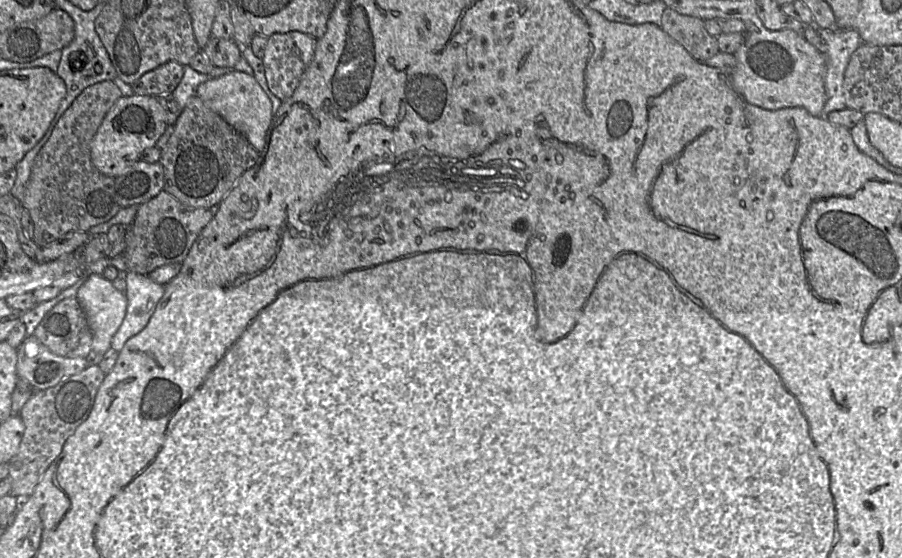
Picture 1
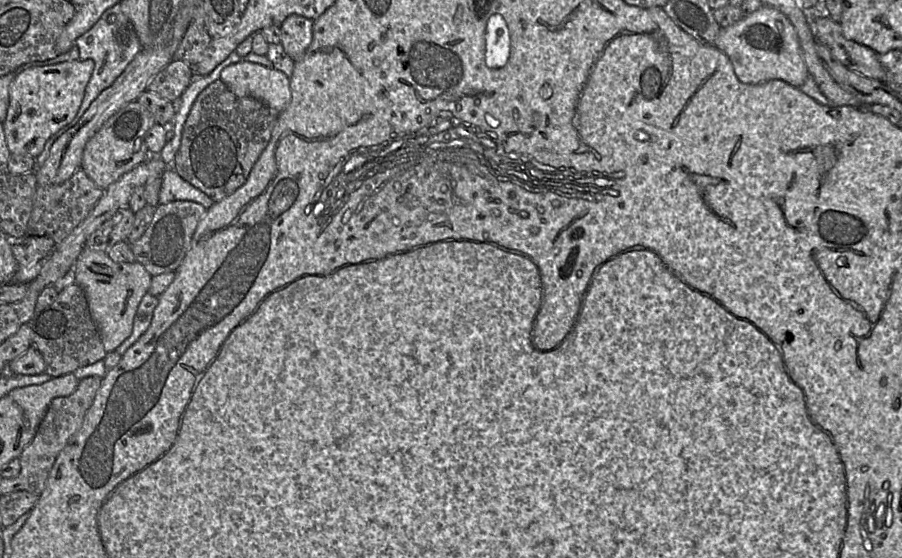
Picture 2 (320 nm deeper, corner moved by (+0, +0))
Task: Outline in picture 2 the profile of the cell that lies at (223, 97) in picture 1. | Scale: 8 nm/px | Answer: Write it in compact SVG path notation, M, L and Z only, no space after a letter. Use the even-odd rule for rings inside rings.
M241 60L222 70L220 79L239 97L255 98L276 112L290 103L290 78L280 70Z

